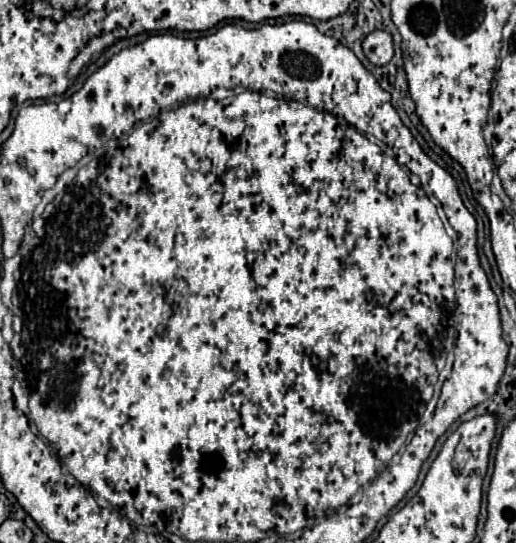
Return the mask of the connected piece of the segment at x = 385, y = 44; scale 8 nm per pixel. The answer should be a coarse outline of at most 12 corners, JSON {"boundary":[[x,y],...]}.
{"boundary":[[374,31],[362,41],[370,63],[388,65],[394,47],[386,31]]}

